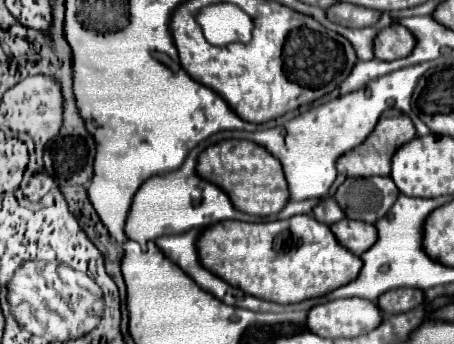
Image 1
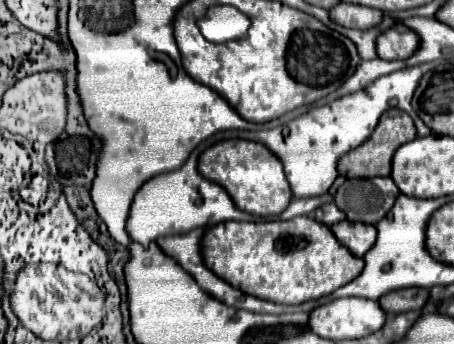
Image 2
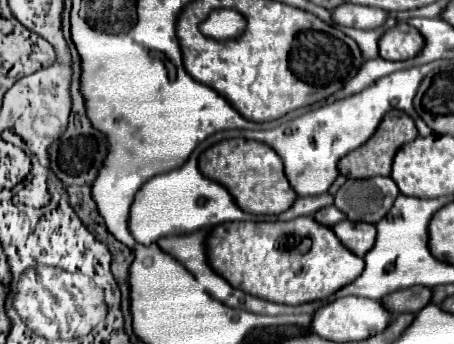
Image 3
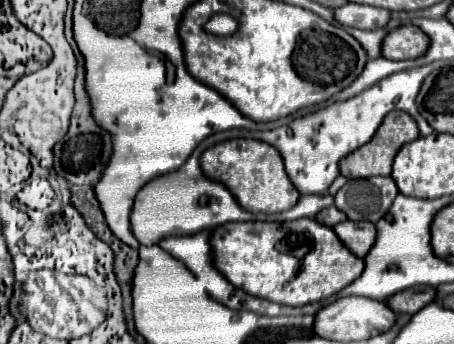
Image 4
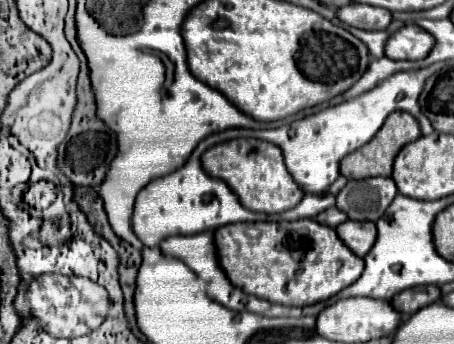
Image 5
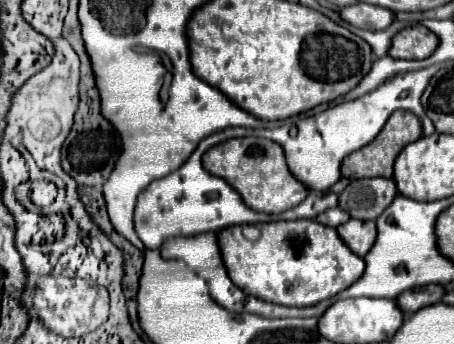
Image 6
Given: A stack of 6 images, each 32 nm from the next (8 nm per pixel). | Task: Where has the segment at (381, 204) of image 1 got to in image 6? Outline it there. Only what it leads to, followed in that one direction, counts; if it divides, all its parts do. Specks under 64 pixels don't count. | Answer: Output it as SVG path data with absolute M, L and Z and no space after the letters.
M362 178L340 194L338 206L344 208L350 218L376 220L396 194L396 184L390 178Z

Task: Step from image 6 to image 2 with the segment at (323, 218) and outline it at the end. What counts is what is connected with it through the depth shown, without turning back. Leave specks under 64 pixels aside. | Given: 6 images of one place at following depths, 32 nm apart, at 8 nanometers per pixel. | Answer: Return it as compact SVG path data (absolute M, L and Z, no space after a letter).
M330 202L330 204L320 206L320 208L314 212L314 218L316 218L318 222L326 224L326 226L332 226L332 224L344 220L344 212L340 212L334 202Z

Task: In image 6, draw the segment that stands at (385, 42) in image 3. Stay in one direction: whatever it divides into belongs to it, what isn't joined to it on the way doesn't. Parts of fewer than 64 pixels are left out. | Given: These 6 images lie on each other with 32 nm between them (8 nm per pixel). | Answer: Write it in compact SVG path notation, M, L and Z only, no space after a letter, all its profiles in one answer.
M422 24L410 26L392 40L390 56L392 58L404 58L404 60L420 60L428 58L438 48L438 36L424 28Z

